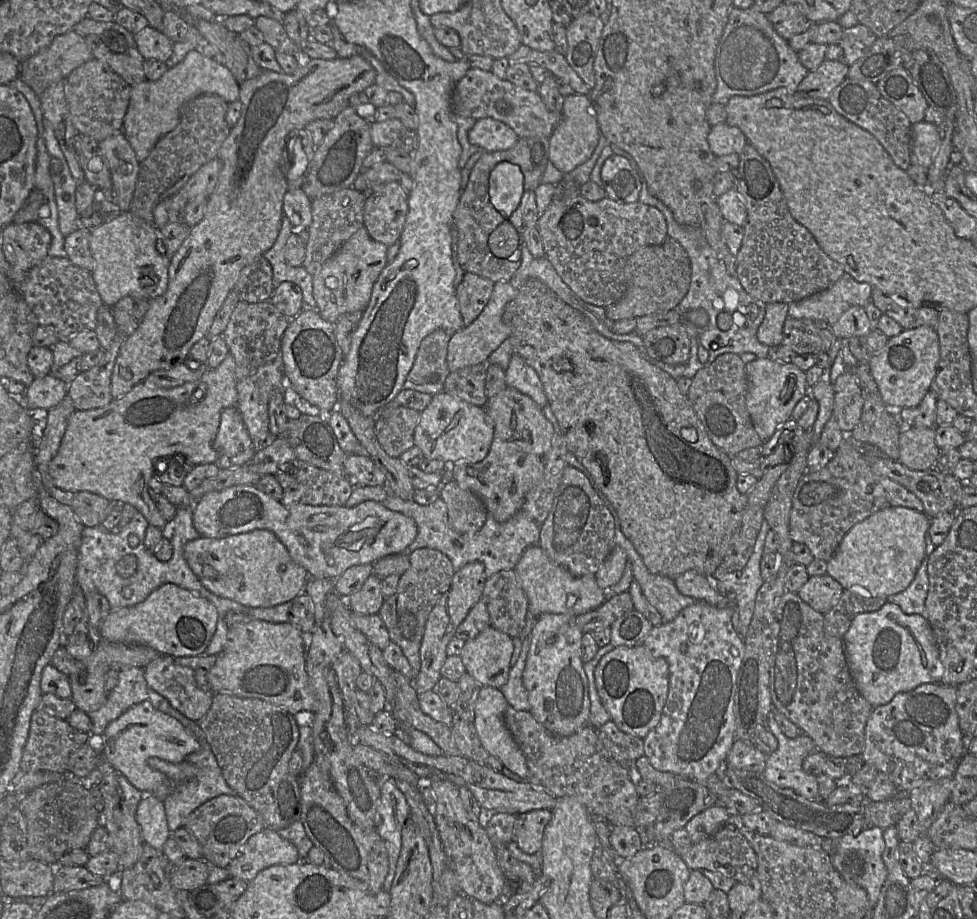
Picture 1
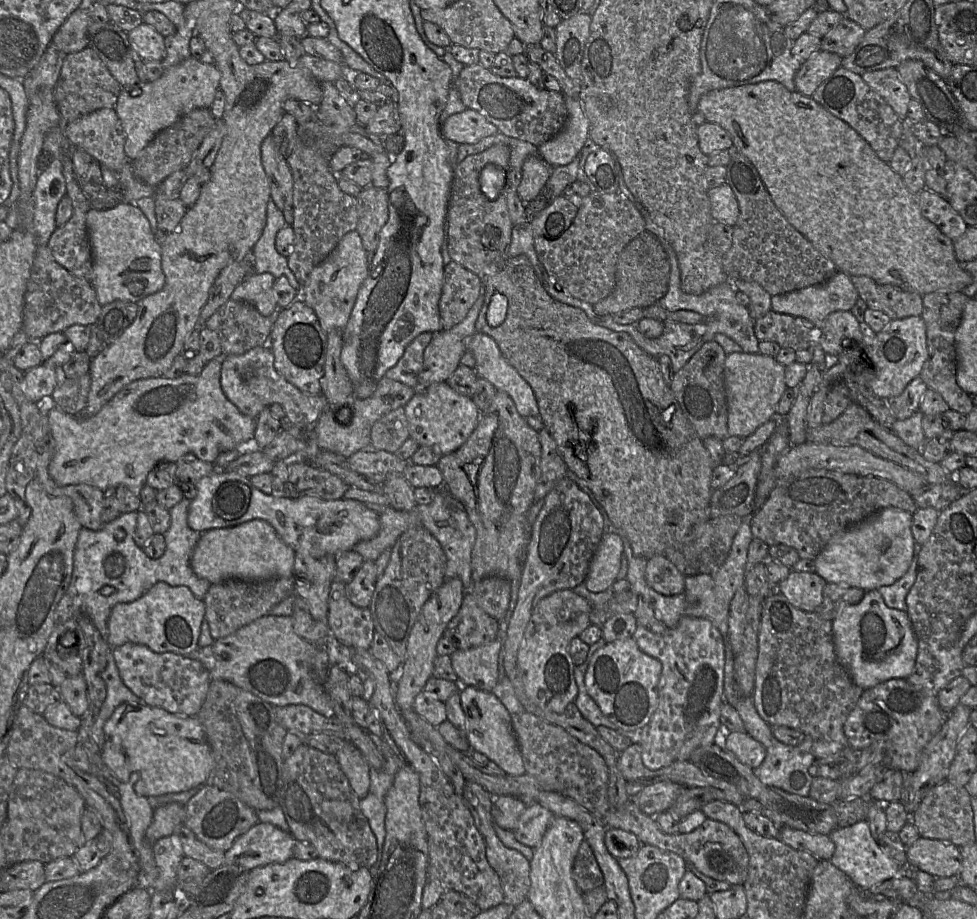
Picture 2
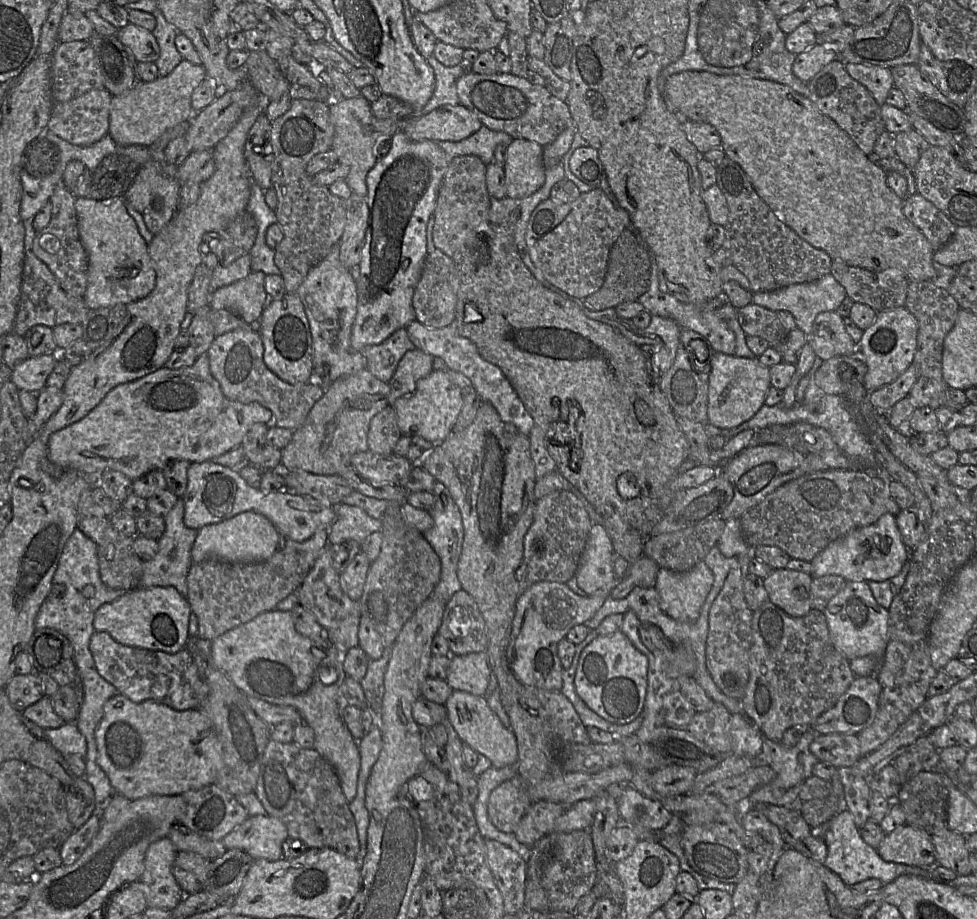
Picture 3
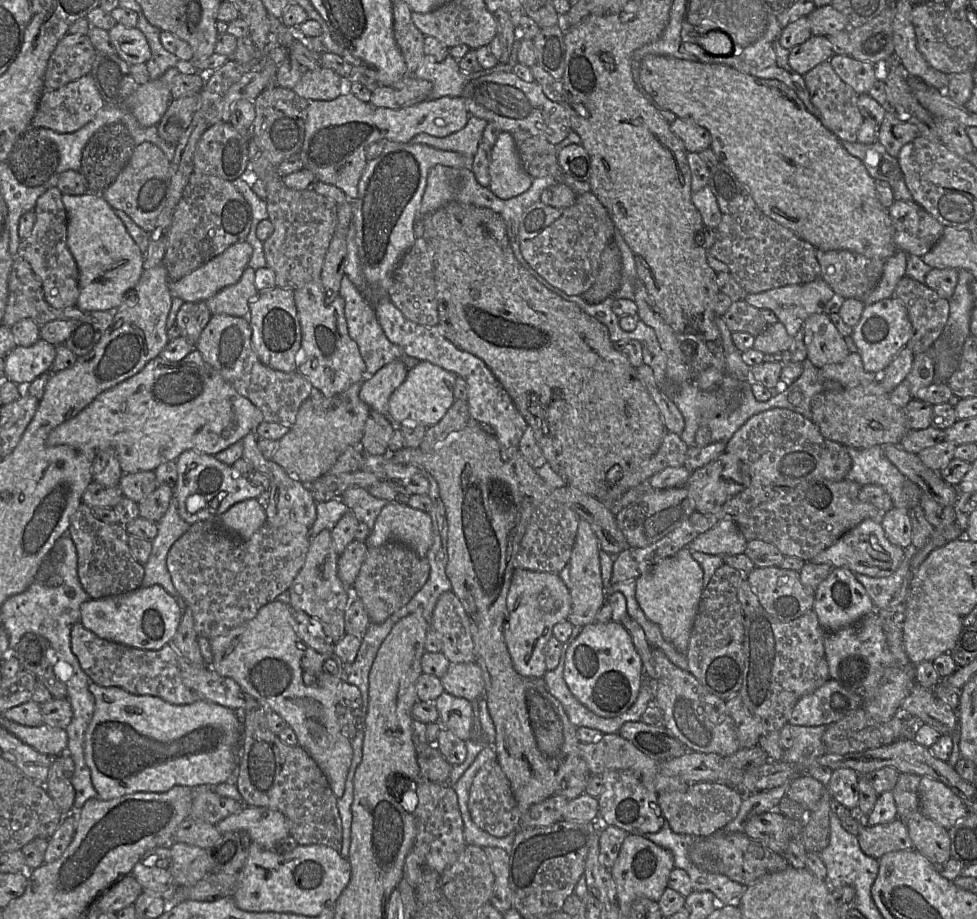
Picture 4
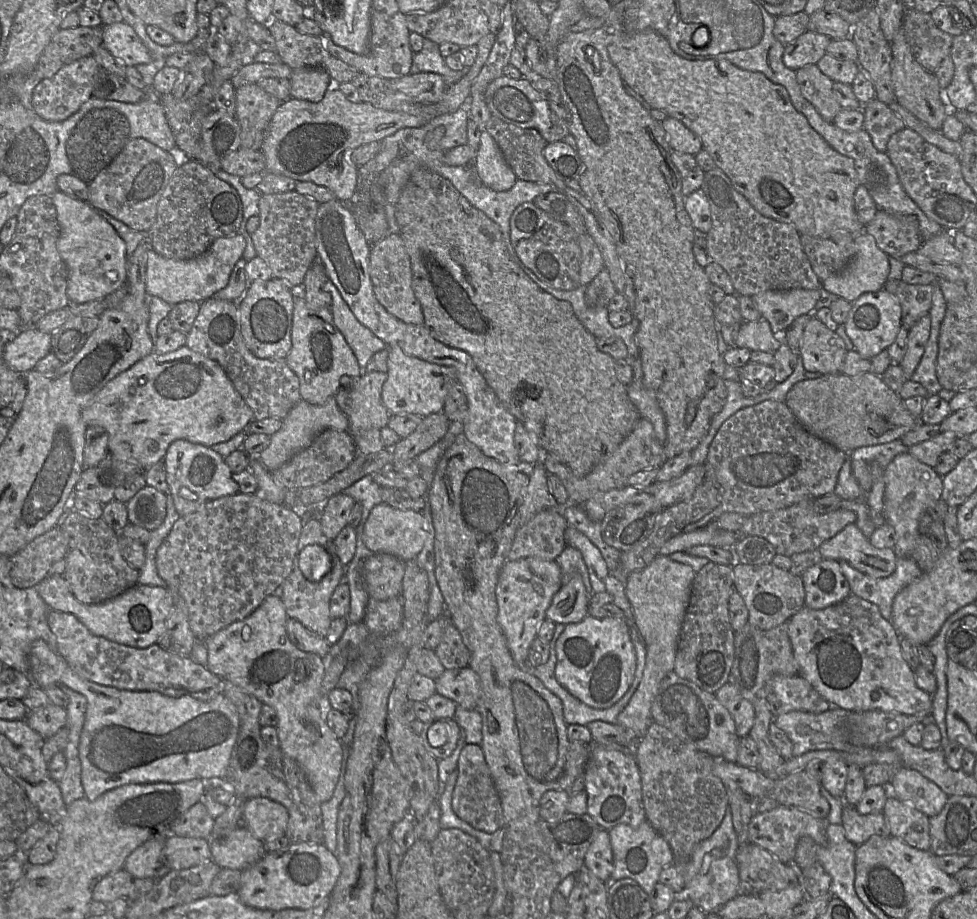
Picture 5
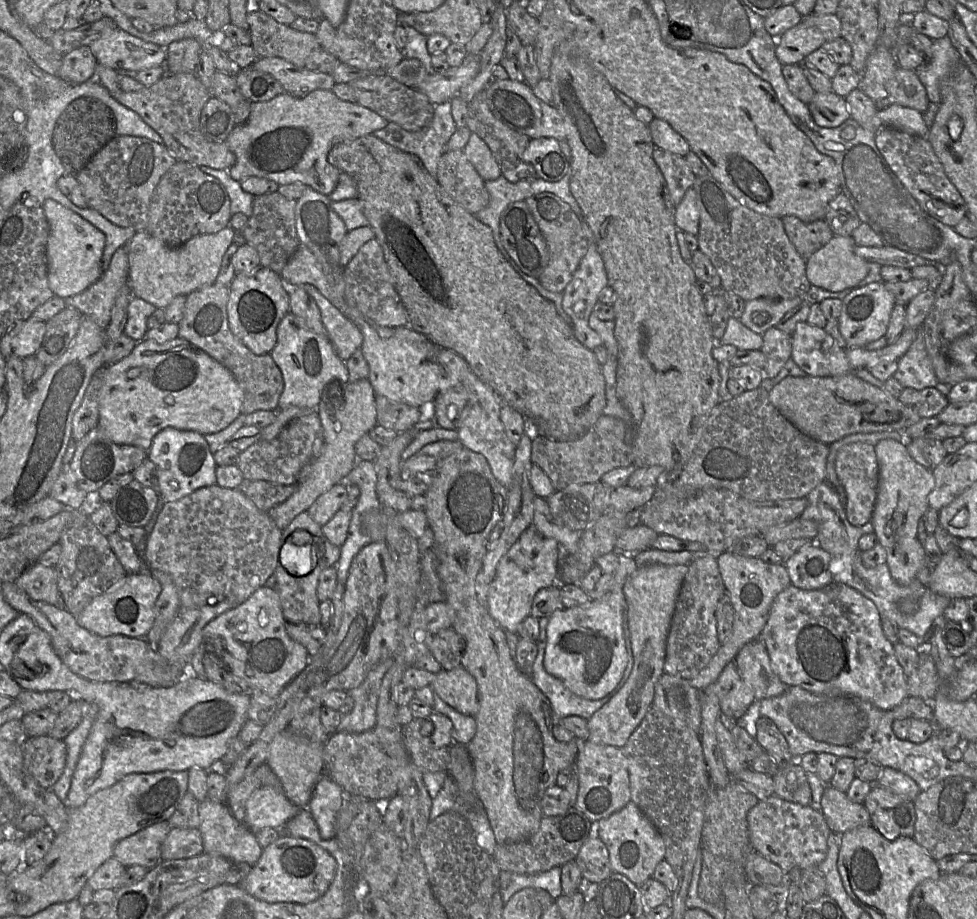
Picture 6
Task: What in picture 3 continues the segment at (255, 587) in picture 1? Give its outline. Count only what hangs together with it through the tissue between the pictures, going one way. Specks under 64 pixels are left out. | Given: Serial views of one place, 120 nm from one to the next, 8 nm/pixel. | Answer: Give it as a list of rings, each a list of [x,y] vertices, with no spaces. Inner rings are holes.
[[[245,511],[222,522],[205,525],[198,529],[191,550],[192,562],[200,563],[207,560],[241,564],[262,562],[278,550],[281,537],[268,518],[253,511]]]

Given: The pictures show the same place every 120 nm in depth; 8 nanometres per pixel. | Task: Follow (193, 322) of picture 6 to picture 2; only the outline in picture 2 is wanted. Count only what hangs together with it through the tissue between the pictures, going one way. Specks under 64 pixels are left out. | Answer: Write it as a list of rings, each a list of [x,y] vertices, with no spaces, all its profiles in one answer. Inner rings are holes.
[[[267,346],[255,347],[241,355],[225,355],[221,367],[221,388],[227,399],[239,411],[253,419],[271,404],[279,404],[285,411],[289,423],[306,425],[316,423],[320,414],[328,405],[324,394],[309,395],[280,375],[274,367],[274,355]]]

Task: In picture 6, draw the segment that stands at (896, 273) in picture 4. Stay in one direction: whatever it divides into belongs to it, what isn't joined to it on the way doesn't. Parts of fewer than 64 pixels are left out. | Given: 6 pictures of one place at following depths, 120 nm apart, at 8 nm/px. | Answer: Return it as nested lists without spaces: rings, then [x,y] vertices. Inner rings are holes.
[[[834,236],[827,244],[806,259],[806,275],[811,285],[831,292],[852,290],[860,285],[870,270],[870,261],[859,256],[851,236]]]

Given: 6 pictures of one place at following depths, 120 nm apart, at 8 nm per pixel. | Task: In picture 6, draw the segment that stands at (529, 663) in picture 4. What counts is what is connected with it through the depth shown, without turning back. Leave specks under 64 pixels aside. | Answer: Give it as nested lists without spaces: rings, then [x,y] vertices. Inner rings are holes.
[[[529,526],[500,559],[495,576],[489,584],[487,607],[493,619],[503,629],[517,633],[522,621],[530,616],[535,594],[540,589],[561,585],[557,581],[559,566],[559,544]]]

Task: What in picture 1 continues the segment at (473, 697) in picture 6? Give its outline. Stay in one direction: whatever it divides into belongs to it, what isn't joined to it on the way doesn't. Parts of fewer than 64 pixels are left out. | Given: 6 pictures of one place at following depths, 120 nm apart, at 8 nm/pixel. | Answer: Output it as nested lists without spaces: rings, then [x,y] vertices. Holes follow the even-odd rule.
[[[490,626],[465,643],[460,654],[466,673],[482,686],[500,688],[509,676],[513,639]]]

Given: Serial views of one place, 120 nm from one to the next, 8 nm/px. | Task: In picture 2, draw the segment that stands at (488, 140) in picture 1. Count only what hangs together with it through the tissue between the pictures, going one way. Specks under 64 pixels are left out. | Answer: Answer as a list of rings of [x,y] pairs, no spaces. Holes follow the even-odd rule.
[[[466,110],[446,117],[441,124],[443,136],[458,144],[474,144],[499,133],[497,127],[479,112]]]

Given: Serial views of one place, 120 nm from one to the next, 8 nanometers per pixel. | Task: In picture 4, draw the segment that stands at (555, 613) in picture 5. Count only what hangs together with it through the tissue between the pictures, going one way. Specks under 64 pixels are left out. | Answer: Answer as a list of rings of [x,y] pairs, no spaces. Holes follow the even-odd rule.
[[[580,520],[571,558],[569,560],[569,574],[571,585],[569,592],[572,600],[571,612],[567,621],[576,628],[582,628],[597,621],[597,613],[606,603],[606,588],[603,584],[600,543],[590,524]]]

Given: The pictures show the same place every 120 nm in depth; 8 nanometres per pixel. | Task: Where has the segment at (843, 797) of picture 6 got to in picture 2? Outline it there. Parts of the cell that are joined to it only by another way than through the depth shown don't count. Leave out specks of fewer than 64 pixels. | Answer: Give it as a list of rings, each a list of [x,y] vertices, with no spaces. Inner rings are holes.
[[[919,837],[906,849],[908,868],[925,871],[935,878],[958,876],[960,848],[941,840]]]

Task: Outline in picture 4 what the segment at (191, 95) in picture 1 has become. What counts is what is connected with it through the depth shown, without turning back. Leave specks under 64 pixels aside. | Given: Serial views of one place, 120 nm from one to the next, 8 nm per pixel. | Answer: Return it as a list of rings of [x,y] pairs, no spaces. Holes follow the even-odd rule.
[[[181,65],[172,67],[160,78],[139,85],[121,106],[130,110],[141,126],[157,126],[172,101],[173,79],[181,70]]]

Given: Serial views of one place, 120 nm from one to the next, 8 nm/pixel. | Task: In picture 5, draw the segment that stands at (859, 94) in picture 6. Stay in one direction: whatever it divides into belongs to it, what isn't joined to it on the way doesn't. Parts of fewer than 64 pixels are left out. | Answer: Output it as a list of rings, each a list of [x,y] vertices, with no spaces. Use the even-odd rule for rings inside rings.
[[[877,98],[872,99],[862,106],[864,113],[864,126],[871,136],[875,147],[886,152],[890,137],[906,128],[904,121],[891,107]]]

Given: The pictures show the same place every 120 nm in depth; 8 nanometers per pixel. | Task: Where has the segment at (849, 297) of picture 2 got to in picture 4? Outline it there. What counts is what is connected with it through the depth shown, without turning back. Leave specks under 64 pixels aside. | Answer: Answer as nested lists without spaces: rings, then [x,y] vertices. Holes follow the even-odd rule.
[[[819,279],[748,294],[745,301],[758,309],[775,313],[788,334],[794,336],[810,316],[823,313],[826,303],[834,294],[834,290],[823,279]]]

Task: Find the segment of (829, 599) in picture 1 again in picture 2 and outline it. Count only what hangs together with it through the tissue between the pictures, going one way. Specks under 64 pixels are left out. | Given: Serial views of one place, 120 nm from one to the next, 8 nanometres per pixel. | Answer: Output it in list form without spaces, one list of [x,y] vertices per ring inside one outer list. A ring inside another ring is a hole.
[[[792,570],[776,588],[796,608],[816,612],[823,600],[823,589],[827,583],[816,572]]]

